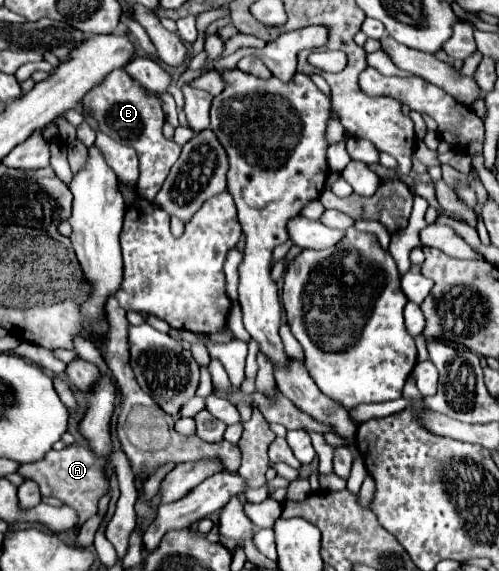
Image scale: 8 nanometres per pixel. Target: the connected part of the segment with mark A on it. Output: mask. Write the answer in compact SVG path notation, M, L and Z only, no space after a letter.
M79 444L67 446L61 452L51 450L45 454L45 458L41 458L37 462L23 464L19 468L19 474L29 480L35 480L41 488L41 496L55 496L61 502L65 502L67 506L75 508L79 512L77 528L81 528L81 524L95 514L97 502L105 494L109 494L109 480L105 476L105 458L95 456L89 448L79 446Z

